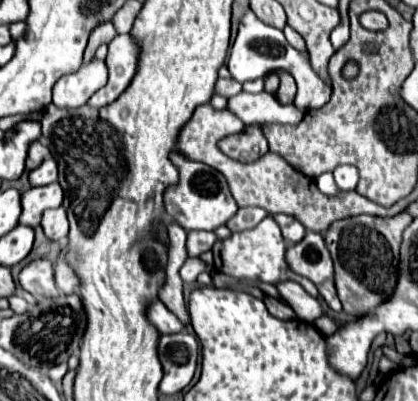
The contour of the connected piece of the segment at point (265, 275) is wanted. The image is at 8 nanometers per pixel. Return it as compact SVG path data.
M269 215L265 217L257 227L249 229L249 231L243 231L243 233L233 233L229 239L218 240L217 245L213 246L213 261L214 268L233 279L247 279L247 281L261 281L261 283L281 283L281 281L297 281L299 285L303 285L303 289L317 297L317 287L313 281L297 275L295 271L289 269L287 261L285 261L285 251L287 251L287 245L285 245L285 239L281 235L281 229L277 225L277 221Z

